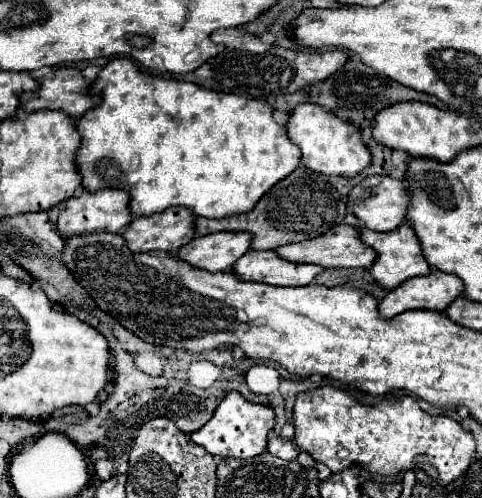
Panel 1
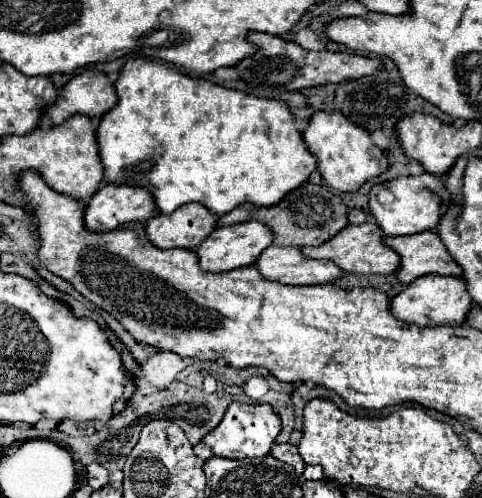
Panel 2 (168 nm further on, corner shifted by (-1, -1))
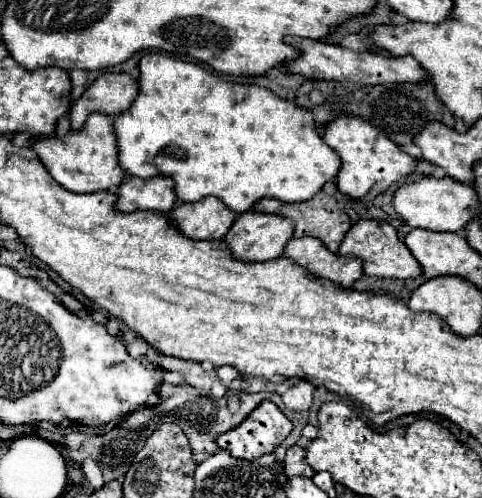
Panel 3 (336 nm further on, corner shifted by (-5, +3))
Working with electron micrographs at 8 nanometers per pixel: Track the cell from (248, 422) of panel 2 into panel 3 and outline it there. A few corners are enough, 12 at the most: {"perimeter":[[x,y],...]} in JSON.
{"perimeter":[[272,401],[216,439],[238,459],[272,453],[292,431]]}

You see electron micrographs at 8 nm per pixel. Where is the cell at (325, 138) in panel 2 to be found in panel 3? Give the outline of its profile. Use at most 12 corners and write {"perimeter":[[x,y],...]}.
{"perimeter":[[360,117],[322,139],[342,159],[340,193],[362,199],[412,173],[414,157]]}

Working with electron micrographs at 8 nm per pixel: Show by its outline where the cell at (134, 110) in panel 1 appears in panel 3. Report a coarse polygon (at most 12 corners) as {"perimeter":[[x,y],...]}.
{"perimeter":[[160,53],[118,163],[178,201],[308,201],[340,171],[312,113]]}

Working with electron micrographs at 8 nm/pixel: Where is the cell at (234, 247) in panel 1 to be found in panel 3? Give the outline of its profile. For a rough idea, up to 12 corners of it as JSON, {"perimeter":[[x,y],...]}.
{"perimeter":[[246,211],[224,237],[234,259],[270,261],[292,221]]}

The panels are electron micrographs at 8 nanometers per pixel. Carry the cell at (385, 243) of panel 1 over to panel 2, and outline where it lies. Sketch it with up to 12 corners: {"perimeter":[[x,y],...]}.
{"perimeter":[[434,231],[384,237],[402,257],[404,285],[430,273],[462,275]]}

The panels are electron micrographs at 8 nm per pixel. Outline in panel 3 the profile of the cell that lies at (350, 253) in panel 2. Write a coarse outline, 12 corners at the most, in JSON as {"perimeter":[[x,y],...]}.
{"perimeter":[[358,221],[338,255],[362,259],[364,275],[422,273],[392,225]]}

